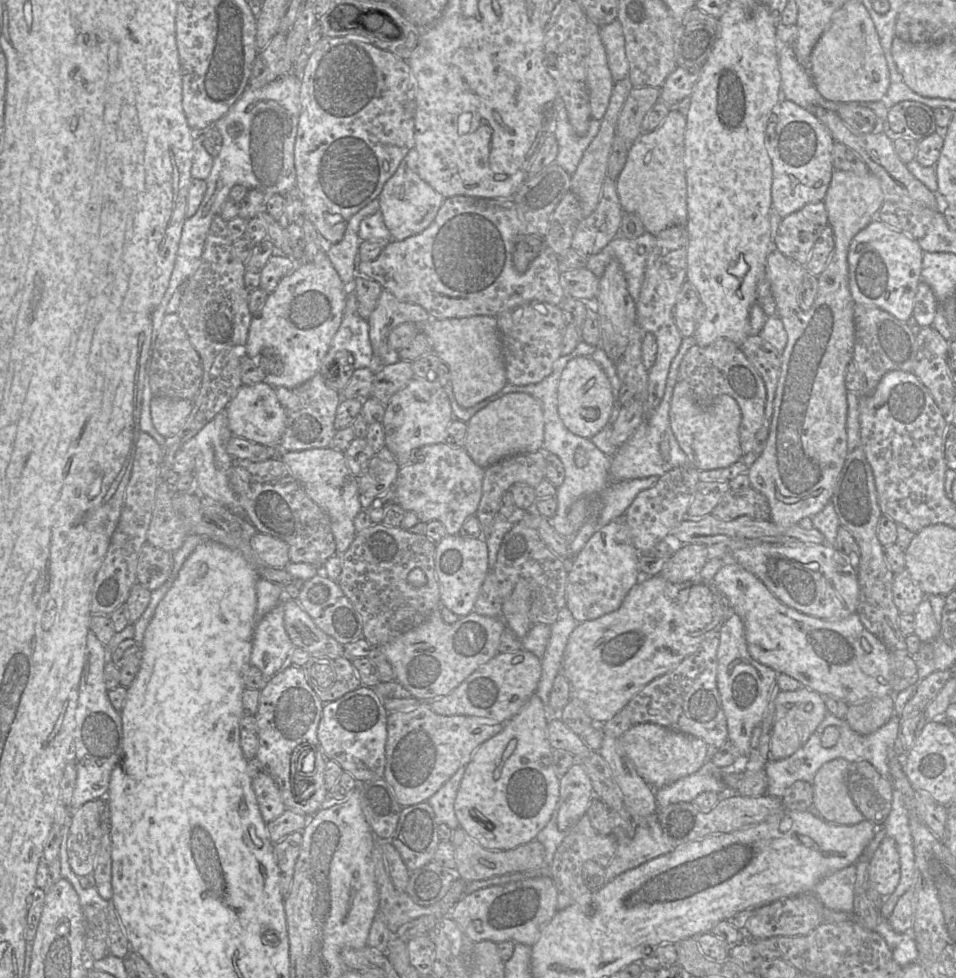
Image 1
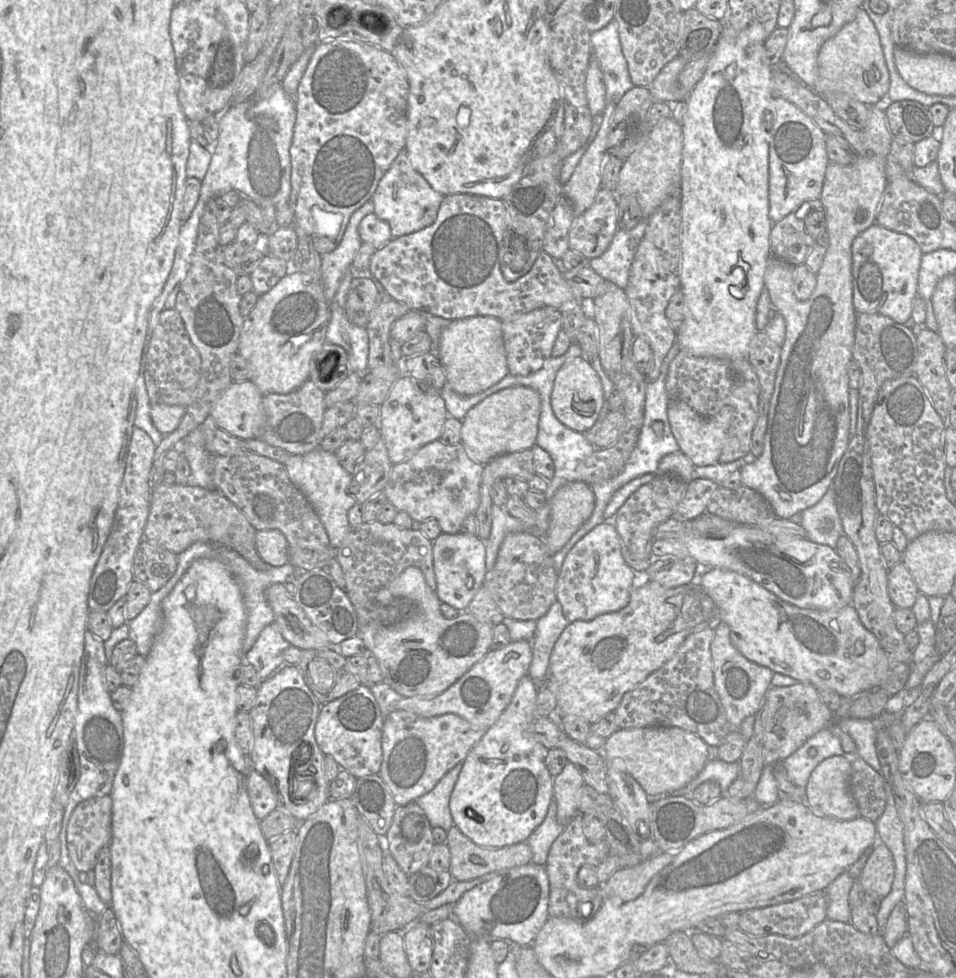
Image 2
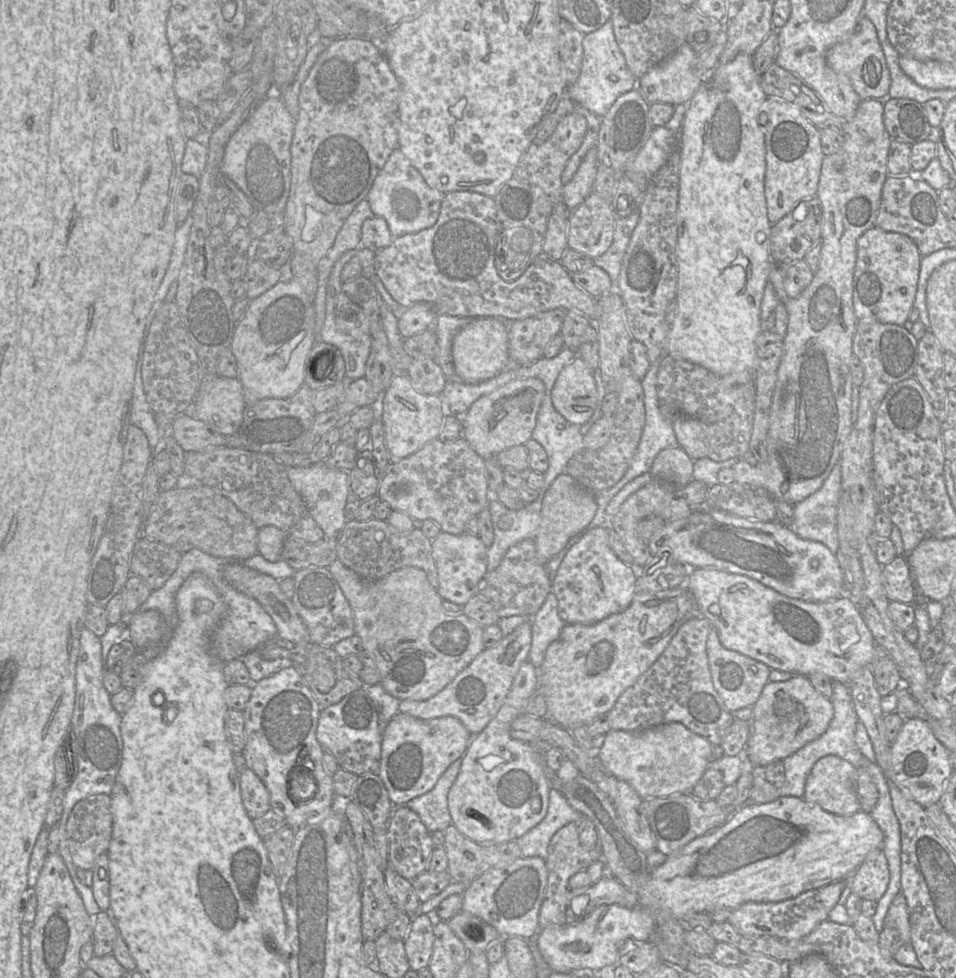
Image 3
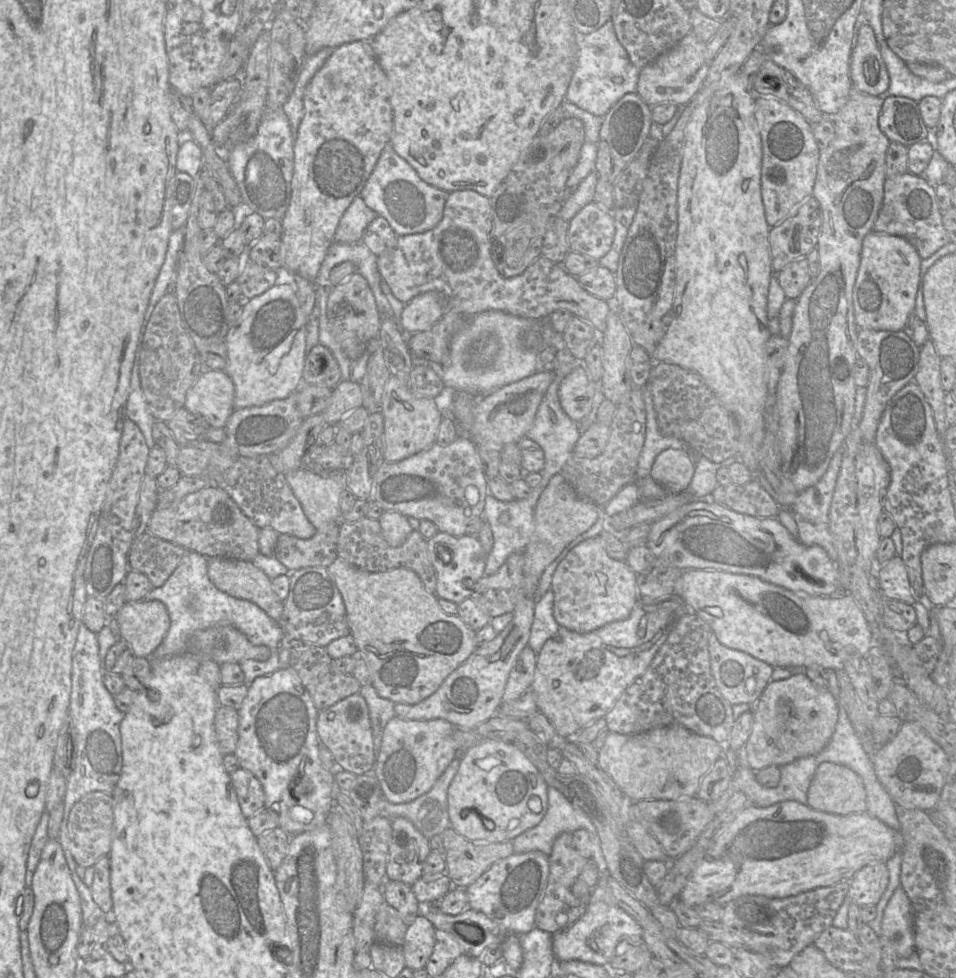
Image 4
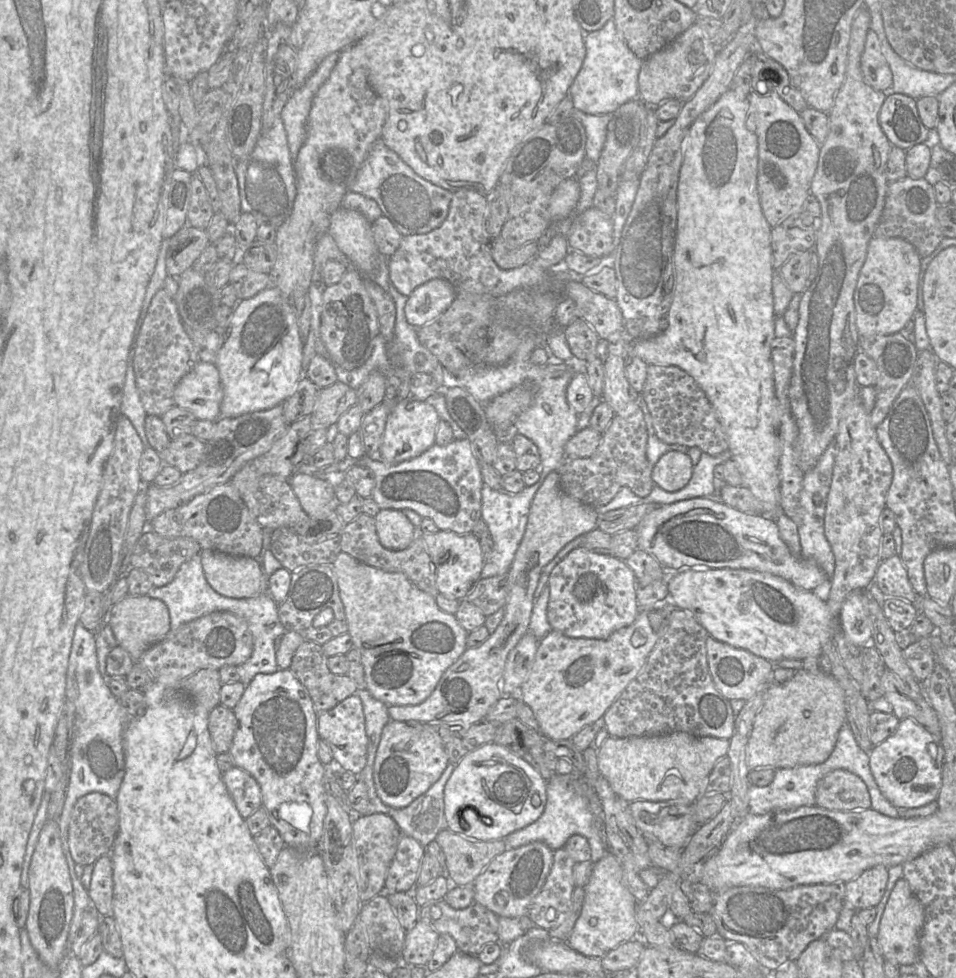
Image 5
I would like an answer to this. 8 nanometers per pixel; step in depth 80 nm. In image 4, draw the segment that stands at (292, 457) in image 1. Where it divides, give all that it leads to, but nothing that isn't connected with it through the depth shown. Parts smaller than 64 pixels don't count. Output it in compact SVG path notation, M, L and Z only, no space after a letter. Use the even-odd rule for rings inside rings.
M299 469L288 473L286 479L306 517L317 530L341 522L340 497L346 487L346 471L343 478L333 478Z

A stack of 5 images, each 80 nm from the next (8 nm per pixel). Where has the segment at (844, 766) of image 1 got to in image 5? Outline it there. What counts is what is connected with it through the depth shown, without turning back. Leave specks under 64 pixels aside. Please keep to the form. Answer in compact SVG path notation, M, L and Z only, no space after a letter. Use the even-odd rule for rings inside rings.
M837 769L818 782L815 805L835 811L866 810L871 807L871 799L866 784L859 776Z

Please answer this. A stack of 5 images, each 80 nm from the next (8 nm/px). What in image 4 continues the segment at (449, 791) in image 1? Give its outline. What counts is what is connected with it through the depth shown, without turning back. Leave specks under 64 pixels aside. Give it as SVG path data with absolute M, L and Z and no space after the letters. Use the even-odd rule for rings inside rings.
M460 757L455 758L427 793L408 803L392 804L382 799L378 803L379 815L390 819L404 817L429 840L442 834L450 826L447 795L460 761Z

